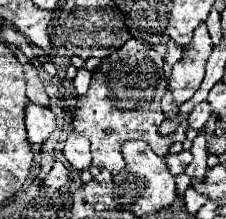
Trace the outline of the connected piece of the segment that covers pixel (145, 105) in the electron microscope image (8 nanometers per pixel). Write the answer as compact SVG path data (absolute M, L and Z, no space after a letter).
M129 39L119 51L103 59L101 67L93 73L89 91L78 95L78 105L73 120L74 131L89 137L93 163L89 173L95 177L95 167L109 169L111 175L119 175L125 167L121 157L121 143L127 139L143 139L157 155L167 155L167 149L175 141L185 141L185 131L175 131L169 137L159 137L157 129L165 121L161 111L161 97L165 91L163 57L149 45Z

